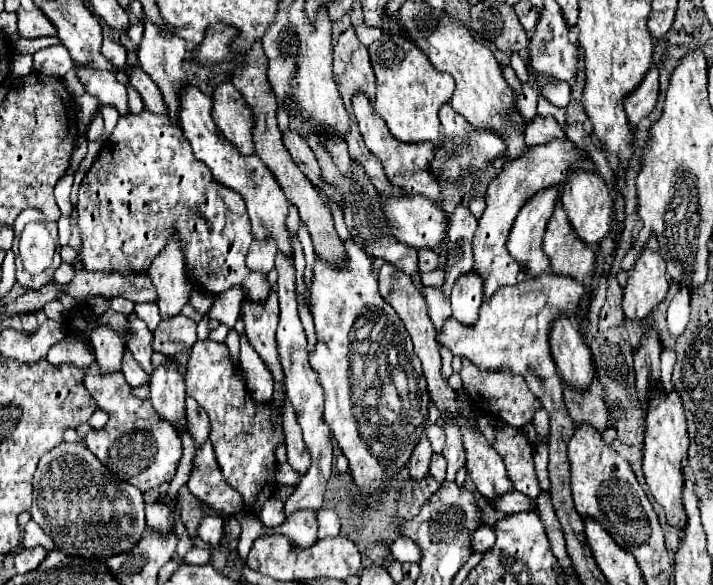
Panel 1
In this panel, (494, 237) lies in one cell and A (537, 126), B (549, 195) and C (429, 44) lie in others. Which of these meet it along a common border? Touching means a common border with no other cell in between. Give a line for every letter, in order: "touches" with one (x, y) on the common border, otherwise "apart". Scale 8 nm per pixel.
A: touches (547, 142)
B: touches (512, 225)
C: touches (517, 157)

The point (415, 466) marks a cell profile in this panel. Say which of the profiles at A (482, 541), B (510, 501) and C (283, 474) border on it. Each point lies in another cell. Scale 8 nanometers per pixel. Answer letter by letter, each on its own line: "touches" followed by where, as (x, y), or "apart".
A: apart
B: apart
C: apart

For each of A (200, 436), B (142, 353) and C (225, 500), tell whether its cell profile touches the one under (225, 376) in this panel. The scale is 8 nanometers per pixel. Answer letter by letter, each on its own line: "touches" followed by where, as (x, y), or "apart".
A: touches (204, 412)
B: apart
C: touches (224, 477)

